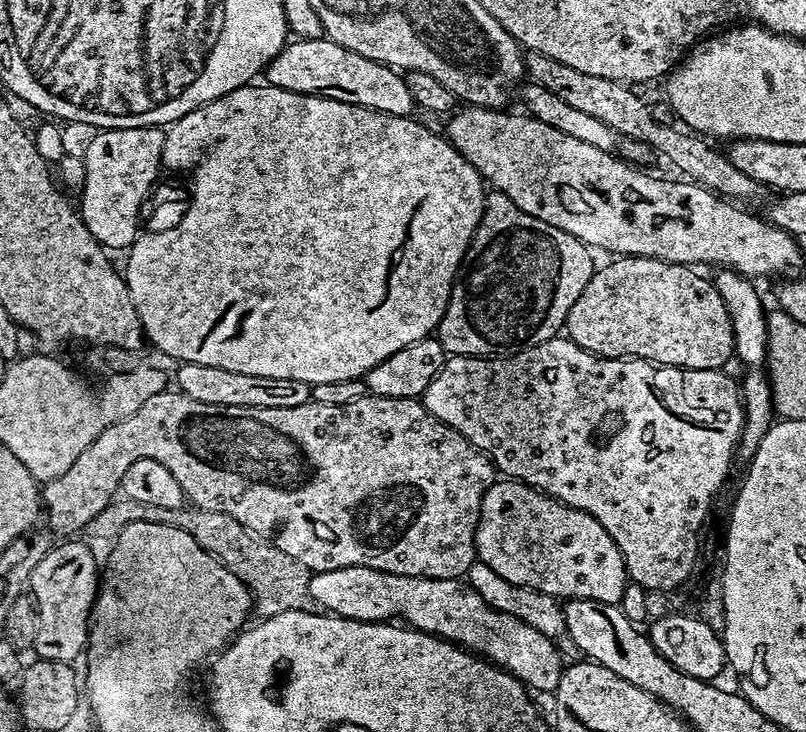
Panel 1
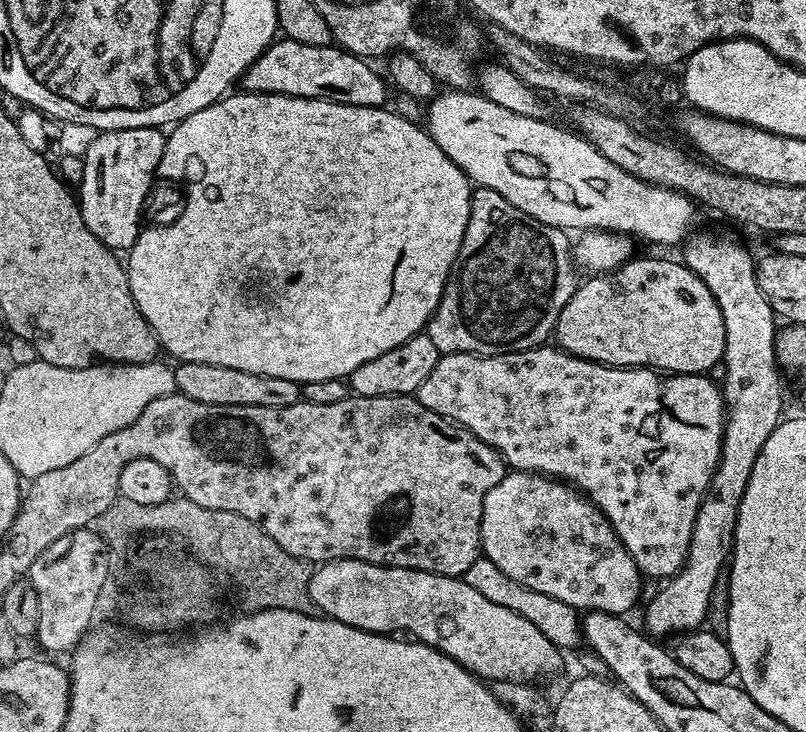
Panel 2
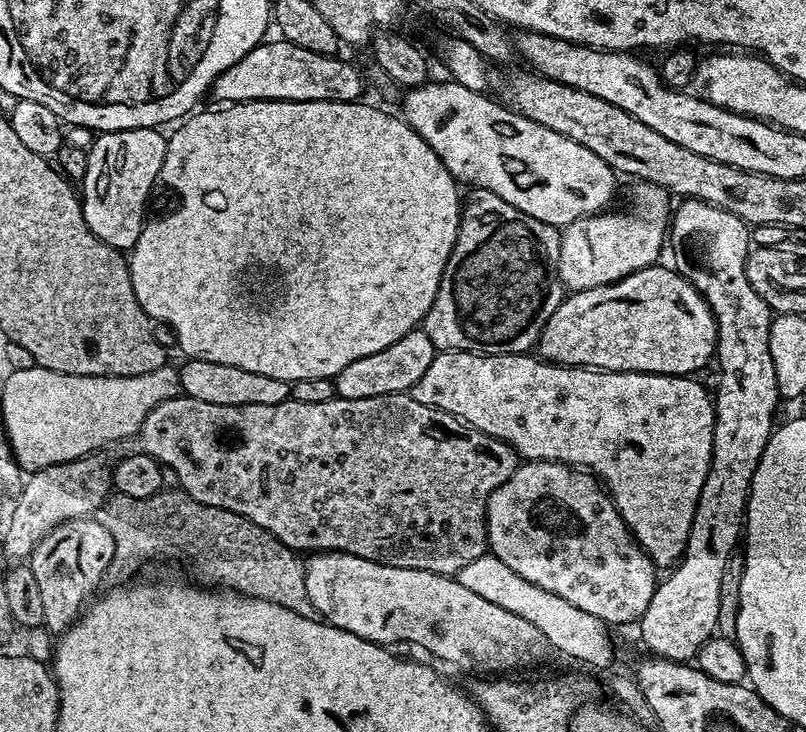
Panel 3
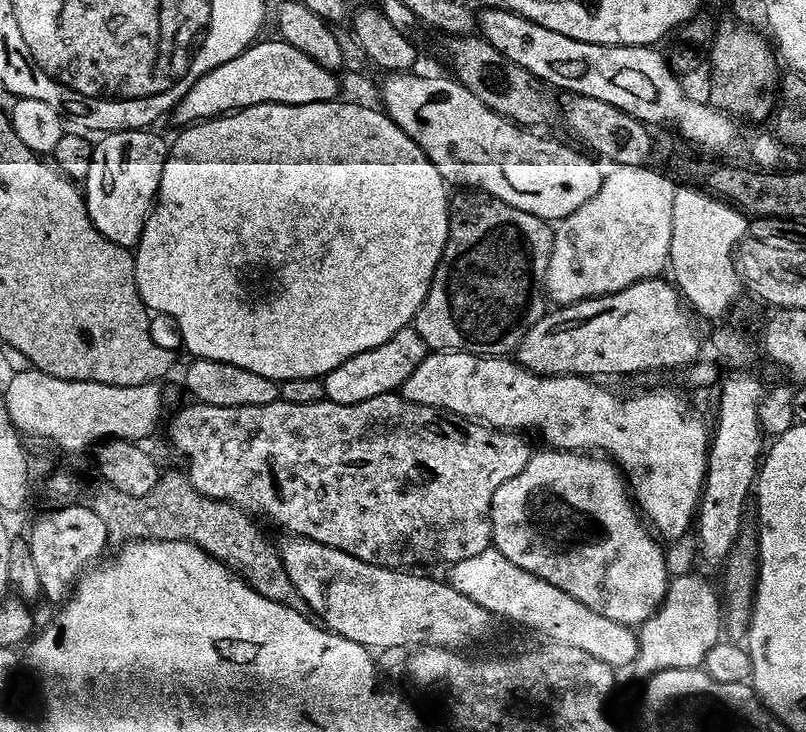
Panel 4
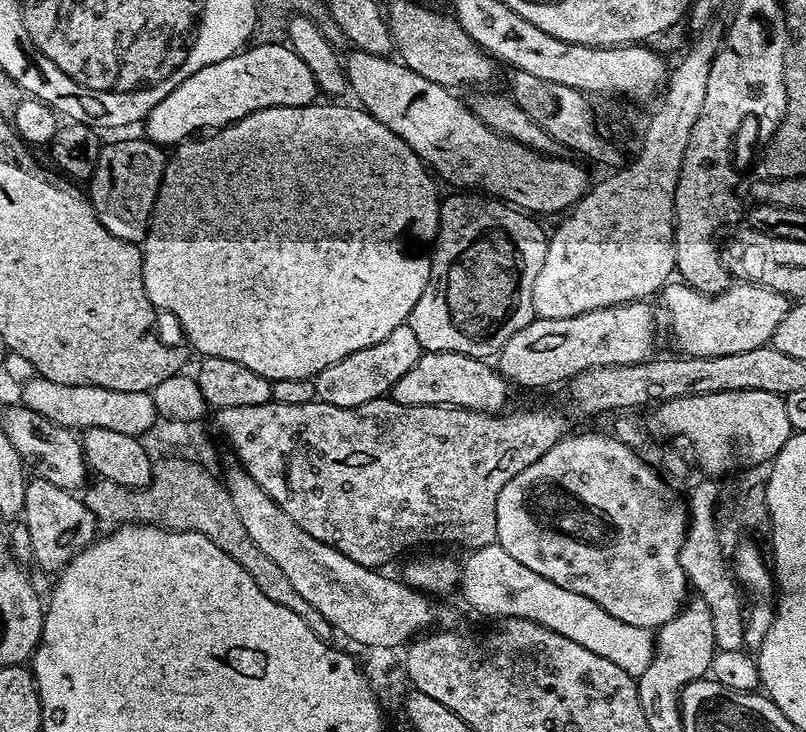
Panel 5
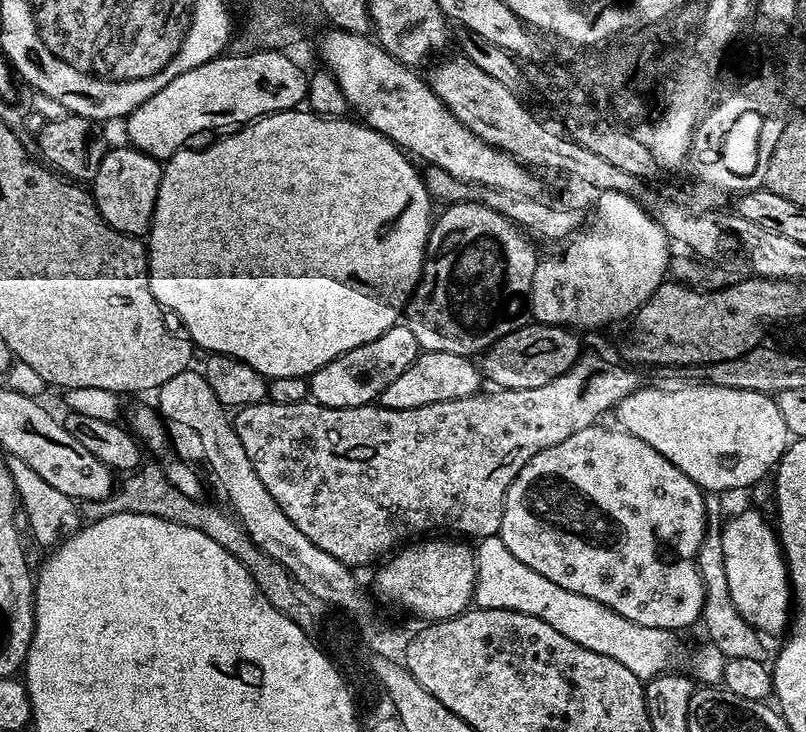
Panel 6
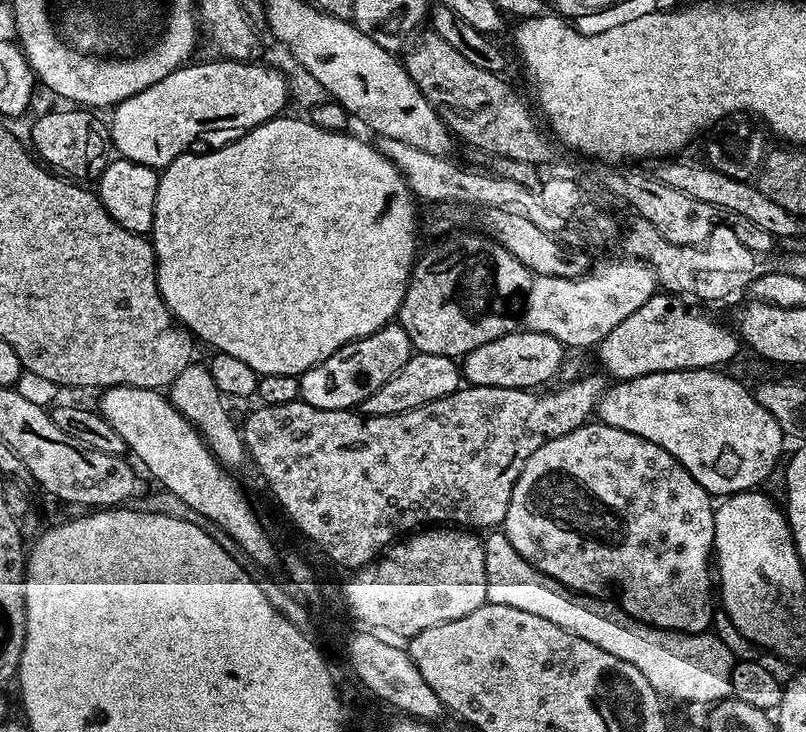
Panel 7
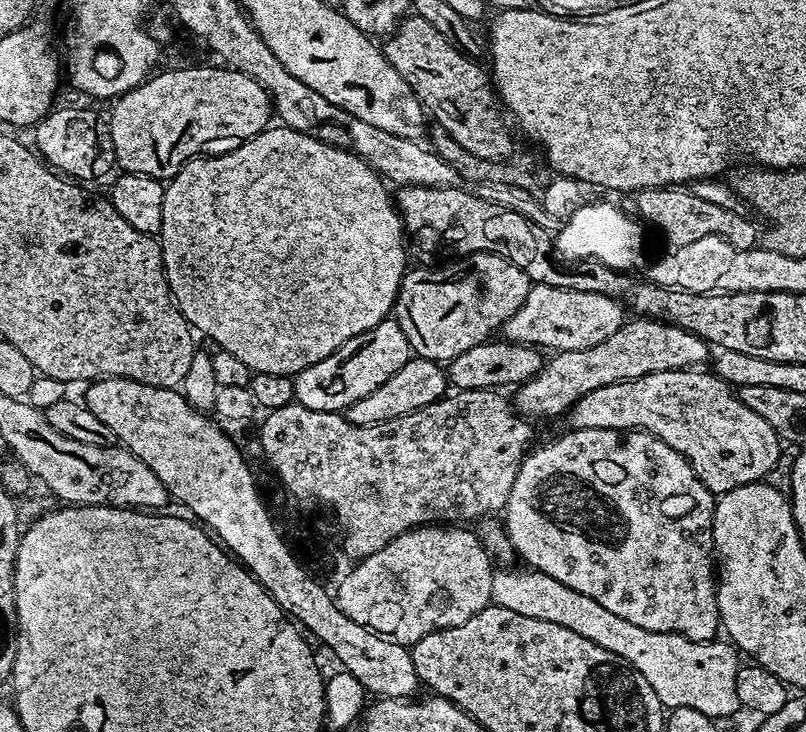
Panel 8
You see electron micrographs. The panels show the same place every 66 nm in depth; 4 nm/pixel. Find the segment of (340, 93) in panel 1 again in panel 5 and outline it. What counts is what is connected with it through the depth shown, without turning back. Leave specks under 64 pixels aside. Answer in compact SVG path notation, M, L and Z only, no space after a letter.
M287 43L257 44L235 52L230 58L222 58L222 62L204 64L202 70L189 72L185 80L174 86L170 94L148 112L142 128L148 131L145 132L147 139L155 144L176 146L193 134L226 128L258 110L306 106L317 96L318 89L310 68Z

